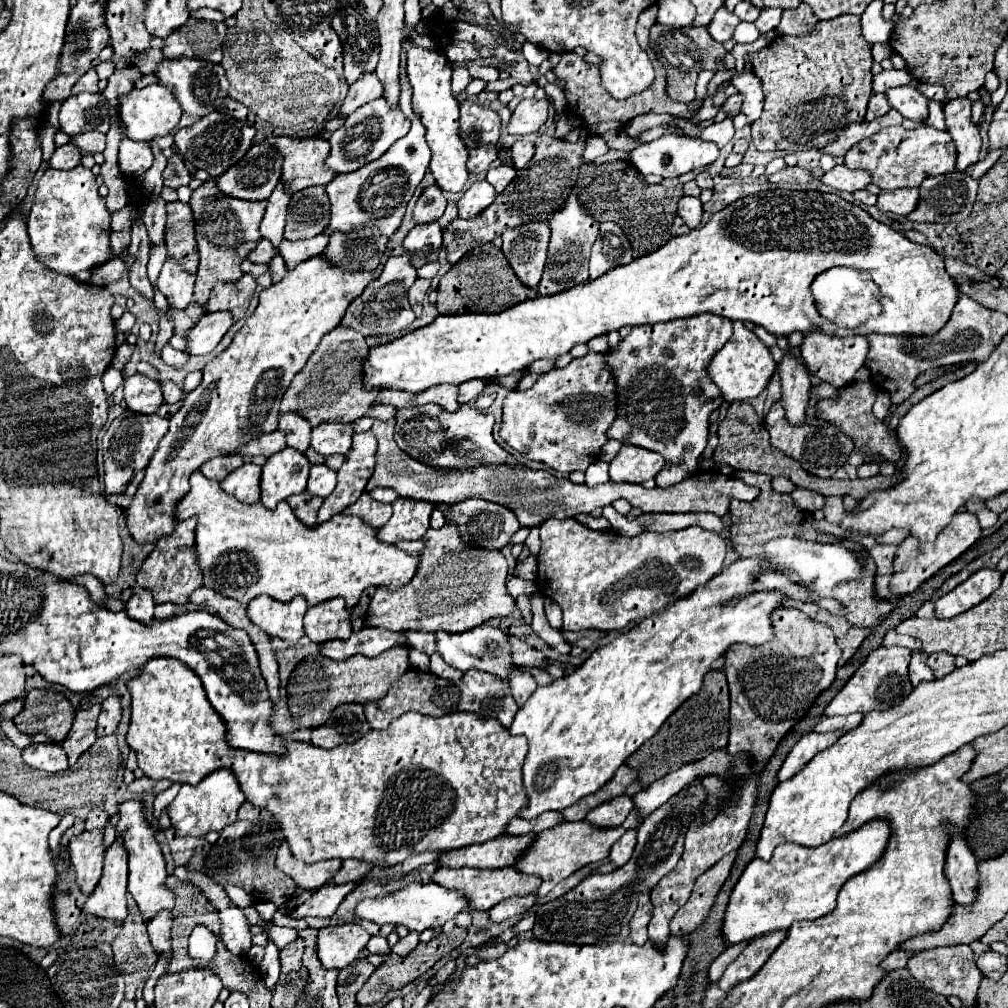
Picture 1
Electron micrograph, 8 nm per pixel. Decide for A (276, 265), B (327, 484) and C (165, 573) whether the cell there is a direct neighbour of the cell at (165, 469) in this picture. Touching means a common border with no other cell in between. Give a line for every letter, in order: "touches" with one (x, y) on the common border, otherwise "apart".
A: touches (282, 277)
B: apart
C: touches (166, 534)

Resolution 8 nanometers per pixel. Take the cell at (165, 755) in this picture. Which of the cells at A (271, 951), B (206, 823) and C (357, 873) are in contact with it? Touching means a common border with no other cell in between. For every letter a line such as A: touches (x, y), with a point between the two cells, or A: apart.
A: apart
B: touches (215, 771)
C: touches (358, 859)

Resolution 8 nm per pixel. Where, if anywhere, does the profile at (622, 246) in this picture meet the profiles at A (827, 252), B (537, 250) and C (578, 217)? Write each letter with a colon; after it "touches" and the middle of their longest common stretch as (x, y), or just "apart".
A: touches (611, 269)
B: apart
C: touches (590, 250)

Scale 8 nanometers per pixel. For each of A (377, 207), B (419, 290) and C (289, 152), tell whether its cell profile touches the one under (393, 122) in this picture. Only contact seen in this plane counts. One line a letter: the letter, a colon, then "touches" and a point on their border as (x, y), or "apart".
A: touches (387, 149)
B: apart
C: touches (326, 158)

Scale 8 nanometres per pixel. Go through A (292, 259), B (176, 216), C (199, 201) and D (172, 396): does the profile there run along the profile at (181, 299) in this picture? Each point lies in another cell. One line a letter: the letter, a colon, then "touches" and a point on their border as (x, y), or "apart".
A: apart
B: touches (180, 266)
C: touches (193, 286)
D: apart

